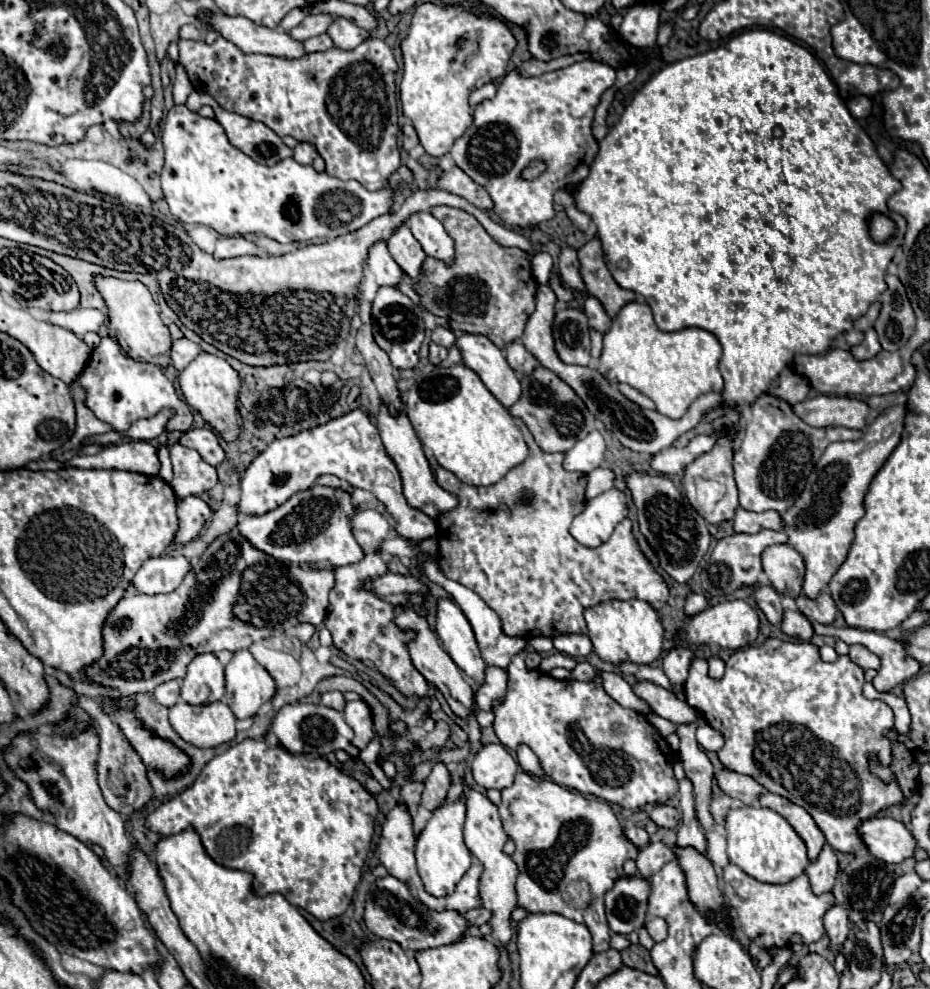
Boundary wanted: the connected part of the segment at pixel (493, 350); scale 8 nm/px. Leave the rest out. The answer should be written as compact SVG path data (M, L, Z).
M460 334L456 338L456 348L462 352L462 364L474 370L484 386L502 402L504 408L510 408L520 398L520 380L510 370L504 354L482 334Z

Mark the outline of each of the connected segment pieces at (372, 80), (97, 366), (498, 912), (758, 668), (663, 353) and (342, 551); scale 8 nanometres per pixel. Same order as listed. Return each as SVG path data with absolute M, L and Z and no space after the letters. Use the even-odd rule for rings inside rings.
M224 38L212 44L204 40L178 42L180 64L184 66L194 90L212 96L224 110L264 122L280 138L292 136L298 142L310 142L326 162L326 174L340 180L356 180L366 190L382 190L388 178L400 168L398 154L398 108L396 108L396 70L398 64L390 46L380 38L366 38L354 50L330 48L304 54L302 58L280 58L266 54L244 54Z
M106 336L106 338L102 338L100 346L94 348L94 352L92 352L92 356L90 356L90 362L88 362L86 370L84 370L82 376L78 378L78 384L88 392L88 408L92 408L92 412L94 412L100 420L112 424L114 430L118 430L118 432L128 430L136 420L154 418L154 416L156 416L160 410L164 410L164 408L172 408L172 410L174 410L174 416L168 420L168 430L186 432L188 426L192 428L192 412L190 412L188 404L186 404L184 400L178 398L178 394L176 394L172 382L162 374L162 370L160 370L156 364L132 360L128 354L122 352L122 348L118 346L118 342L116 342L114 338L108 338L108 336ZM184 412L190 416L190 424L188 424L188 420L186 420L186 424L182 426L180 422L184 422L184 420L180 420L180 418L184 418Z
M462 780L462 798L464 798L464 806L466 806L466 826L464 826L464 840L466 840L466 848L472 852L474 858L478 858L484 866L484 874L480 878L480 898L482 898L482 906L492 912L490 918L490 926L492 926L492 938L496 938L500 944L508 946L514 930L510 926L510 916L512 910L516 908L516 890L514 890L514 882L518 876L518 868L514 866L514 860L502 852L506 838L506 832L502 830L502 822L498 816L498 808L480 792L476 792L474 788L470 788L464 780Z
M768 638L764 644L760 646L748 646L748 648L742 648L742 650L736 650L728 662L726 662L726 674L722 676L722 680L714 680L708 676L708 670L706 670L706 662L704 658L696 658L690 666L690 676L686 680L686 698L688 698L688 704L692 708L696 708L712 728L716 728L718 732L722 732L726 744L720 748L718 752L718 758L720 762L734 770L734 772L740 772L740 774L748 774L752 776L758 784L762 784L768 792L772 794L780 794L784 798L788 798L790 802L802 806L804 810L808 810L808 814L814 818L816 826L822 830L826 842L830 846L834 846L834 850L840 850L840 852L850 852L850 854L856 854L862 846L862 840L858 838L858 826L868 820L870 816L874 816L876 812L880 812L882 808L886 806L894 806L894 804L902 804L902 792L900 792L900 786L894 782L882 782L880 778L874 778L868 770L866 770L866 754L870 752L876 752L876 756L880 758L882 764L890 762L890 752L892 752L892 746L886 738L886 732L894 728L894 712L892 708L882 702L882 700L866 700L862 696L862 684L864 684L864 670L854 664L848 656L840 656L836 662L824 662L820 658L820 652L818 652L818 646L816 644L810 644L810 642L788 642L788 640L778 640L778 638Z
M628 302L612 320L610 328L604 334L604 346L602 354L598 358L598 372L614 384L630 384L644 396L648 396L654 404L656 410L668 418L680 418L688 410L690 402L694 402L700 394L706 392L722 392L724 390L724 380L718 370L718 360L722 354L722 346L716 340L714 334L702 328L684 328L678 332L662 332L656 328L652 310L644 302Z
M312 486L288 498L282 506L270 514L250 518L238 514L238 532L244 536L256 550L272 556L278 562L330 562L334 566L348 566L364 558L364 550L350 534L350 514L356 506L342 488L324 488Z

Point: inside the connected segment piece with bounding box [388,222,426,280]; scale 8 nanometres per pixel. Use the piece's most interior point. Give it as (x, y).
(405, 249)

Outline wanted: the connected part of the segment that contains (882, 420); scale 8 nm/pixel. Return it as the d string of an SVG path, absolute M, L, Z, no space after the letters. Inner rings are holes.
M896 406L888 414L880 414L870 426L866 426L860 440L832 442L816 462L796 502L782 514L788 542L802 554L806 562L804 594L808 598L816 598L818 592L836 574L838 566L846 560L846 554L854 540L854 522L858 522L858 518L862 518L864 514L862 498L874 474L898 446L900 434L904 430L904 414L906 408Z

